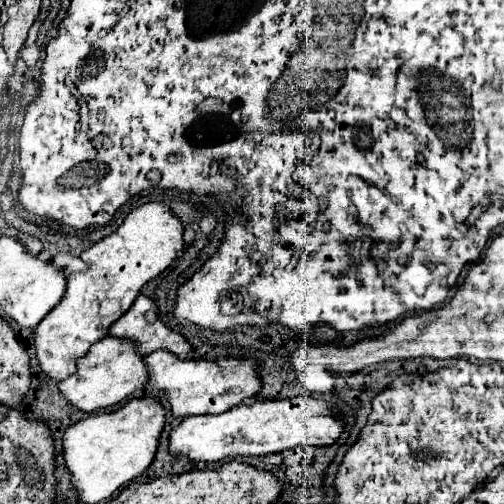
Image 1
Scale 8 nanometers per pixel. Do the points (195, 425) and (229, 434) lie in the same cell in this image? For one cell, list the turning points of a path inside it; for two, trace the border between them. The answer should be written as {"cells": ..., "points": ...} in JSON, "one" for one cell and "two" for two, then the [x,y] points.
{"cells":"one","points":[[213,431]]}

